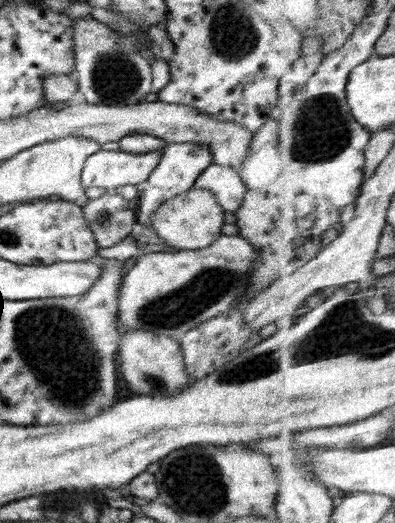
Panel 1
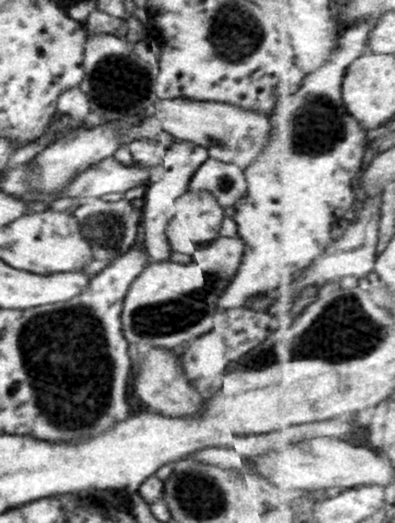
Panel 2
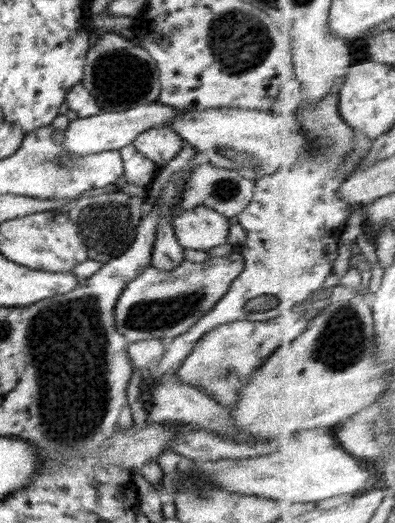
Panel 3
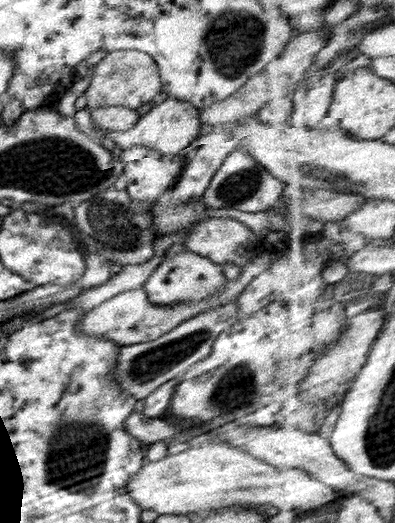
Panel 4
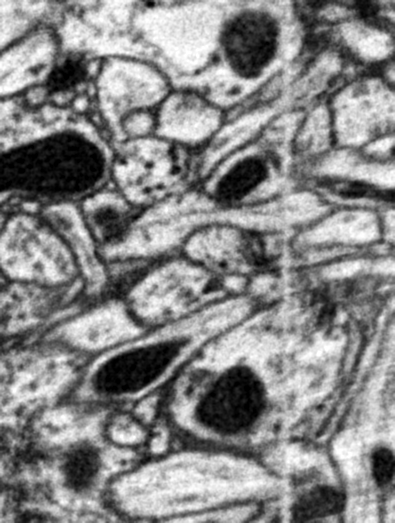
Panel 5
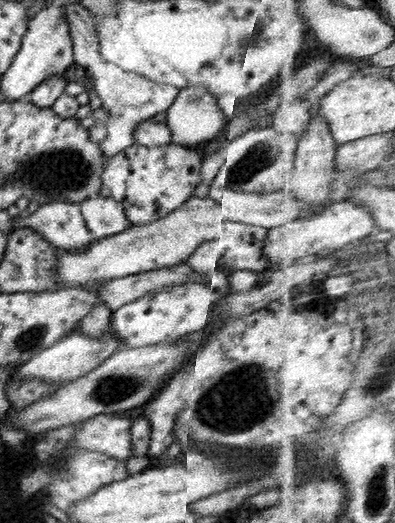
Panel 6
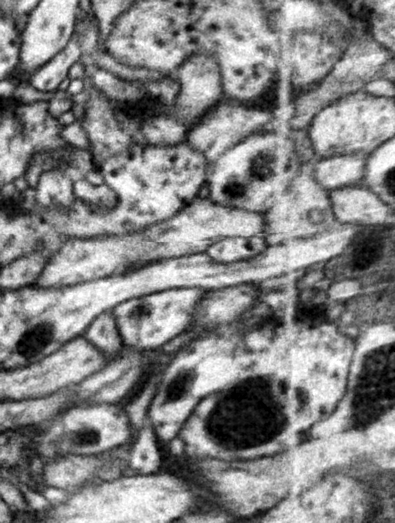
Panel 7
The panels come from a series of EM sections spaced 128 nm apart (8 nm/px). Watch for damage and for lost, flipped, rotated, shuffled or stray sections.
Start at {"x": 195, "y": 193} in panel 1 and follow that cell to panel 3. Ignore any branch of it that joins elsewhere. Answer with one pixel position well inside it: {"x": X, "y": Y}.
{"x": 200, "y": 228}

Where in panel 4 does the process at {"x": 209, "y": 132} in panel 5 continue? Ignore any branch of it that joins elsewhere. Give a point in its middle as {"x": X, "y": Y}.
{"x": 171, "y": 126}

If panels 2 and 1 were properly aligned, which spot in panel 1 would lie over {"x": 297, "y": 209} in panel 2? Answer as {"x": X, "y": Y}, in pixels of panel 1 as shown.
{"x": 299, "y": 216}

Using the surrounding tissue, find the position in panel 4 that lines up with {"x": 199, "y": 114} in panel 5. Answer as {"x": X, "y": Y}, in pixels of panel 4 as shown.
{"x": 192, "y": 114}

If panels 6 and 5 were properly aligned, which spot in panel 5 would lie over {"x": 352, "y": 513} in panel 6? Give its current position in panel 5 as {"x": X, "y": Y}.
{"x": 351, "y": 522}

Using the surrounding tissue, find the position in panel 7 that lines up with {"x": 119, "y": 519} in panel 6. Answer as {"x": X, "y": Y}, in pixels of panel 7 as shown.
{"x": 126, "y": 515}

